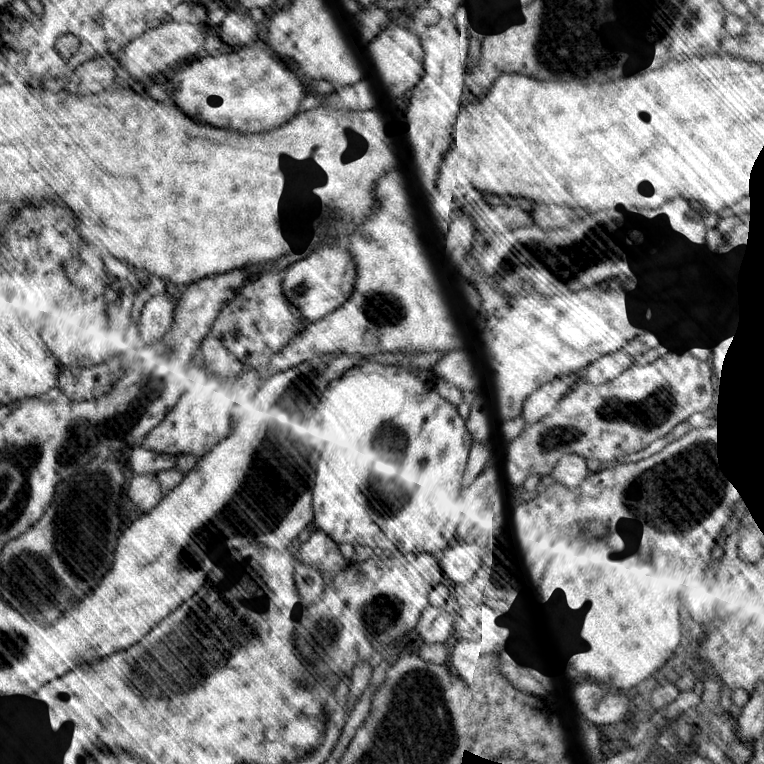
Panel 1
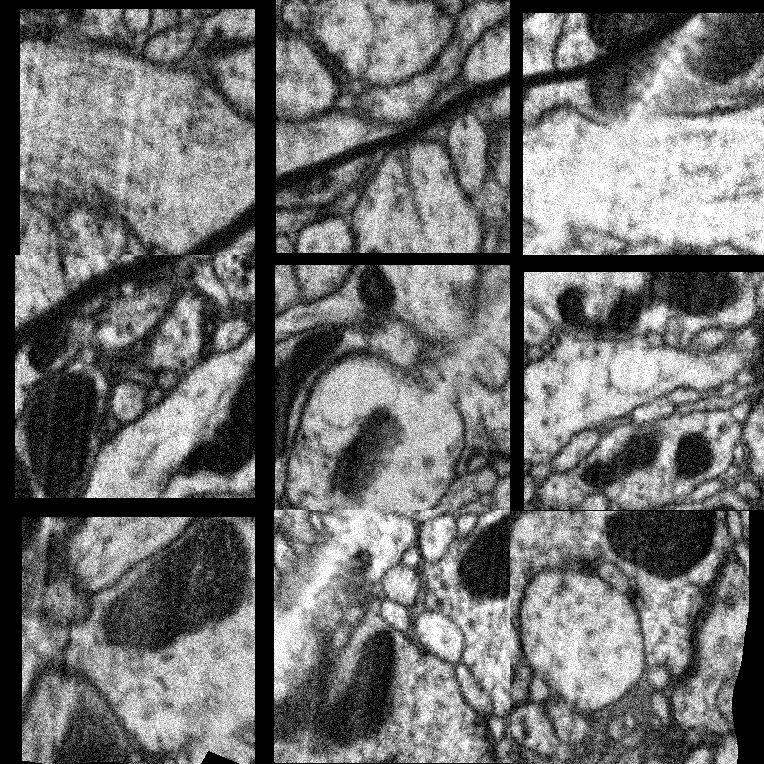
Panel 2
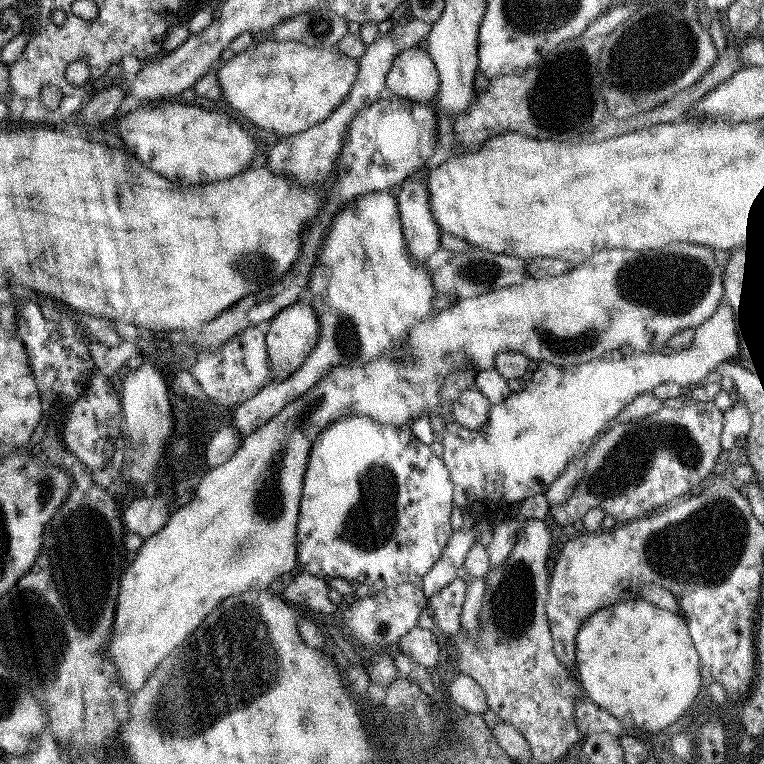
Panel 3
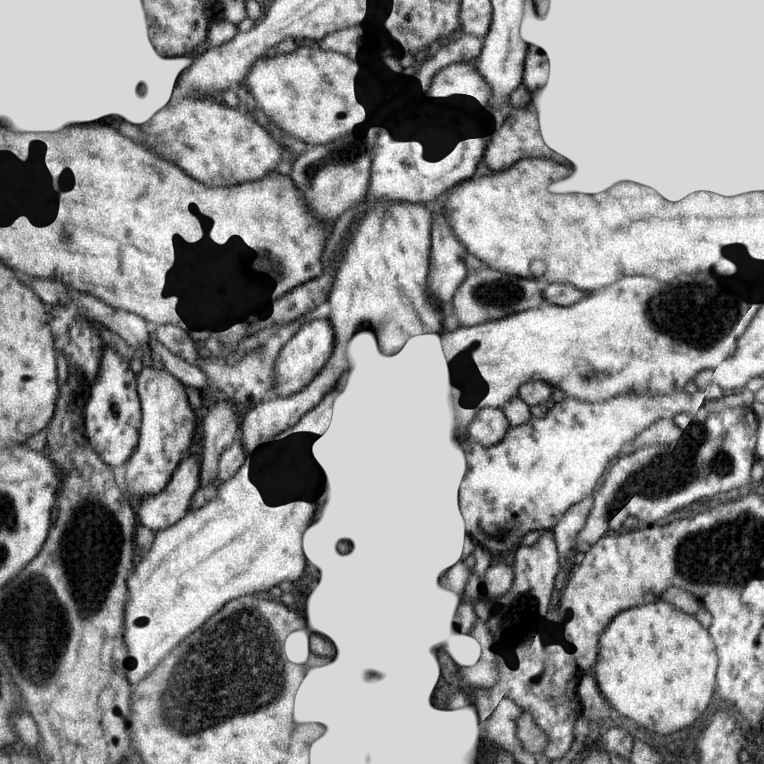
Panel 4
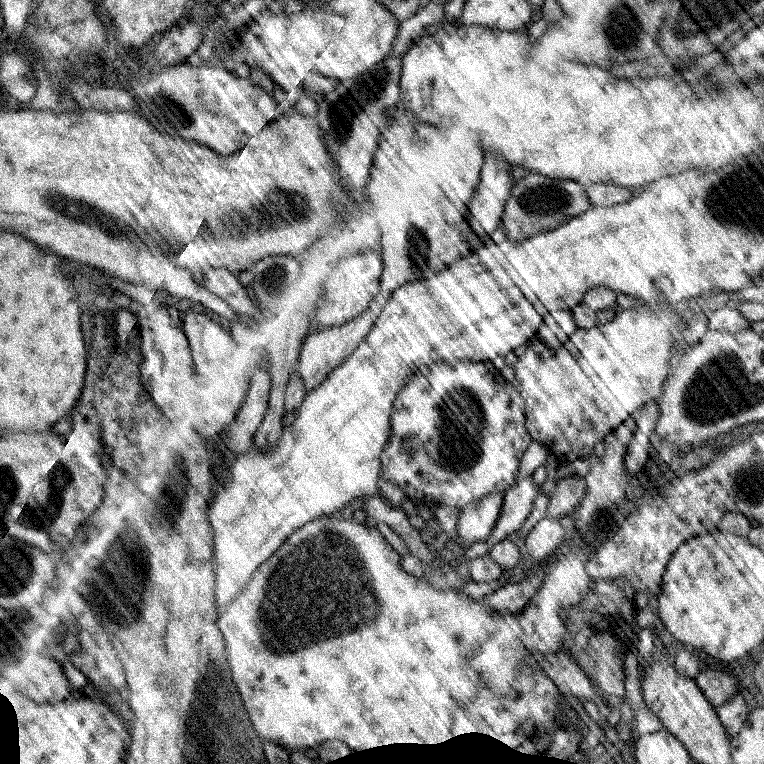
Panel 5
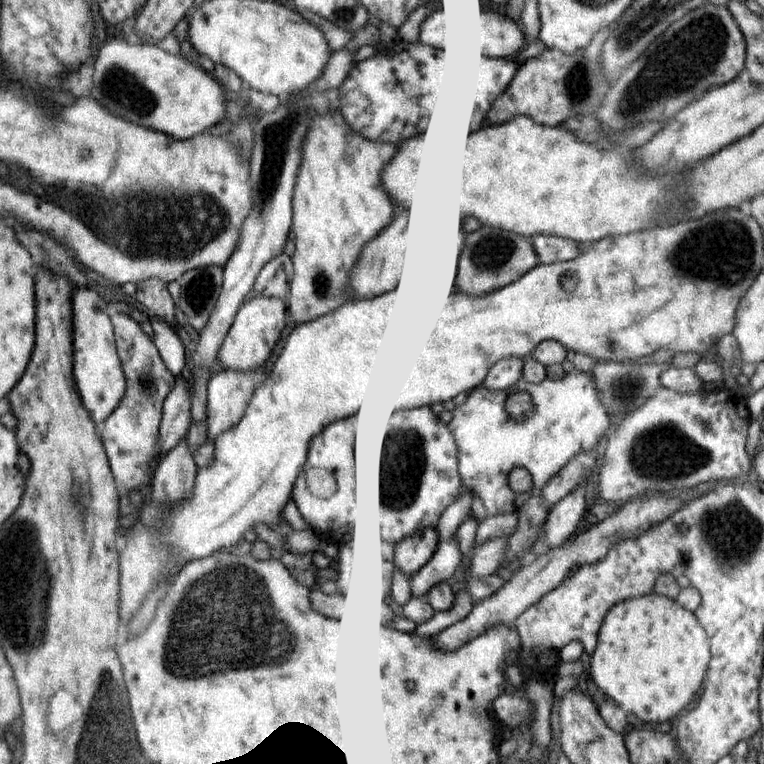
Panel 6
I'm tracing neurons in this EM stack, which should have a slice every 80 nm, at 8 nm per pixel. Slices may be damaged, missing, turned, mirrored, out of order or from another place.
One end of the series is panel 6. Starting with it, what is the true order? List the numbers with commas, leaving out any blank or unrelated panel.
6, 5, 4, 3, 2, 1

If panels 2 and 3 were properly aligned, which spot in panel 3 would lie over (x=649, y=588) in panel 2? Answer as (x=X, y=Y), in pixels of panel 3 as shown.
(x=695, y=600)

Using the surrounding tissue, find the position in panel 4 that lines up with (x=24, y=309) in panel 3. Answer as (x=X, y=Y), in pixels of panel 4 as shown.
(x=49, y=297)

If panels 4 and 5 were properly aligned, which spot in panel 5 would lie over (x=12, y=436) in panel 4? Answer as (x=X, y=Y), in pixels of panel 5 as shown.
(x=46, y=416)

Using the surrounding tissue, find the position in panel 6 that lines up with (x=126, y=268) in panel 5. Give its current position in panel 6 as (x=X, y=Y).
(x=83, y=248)

